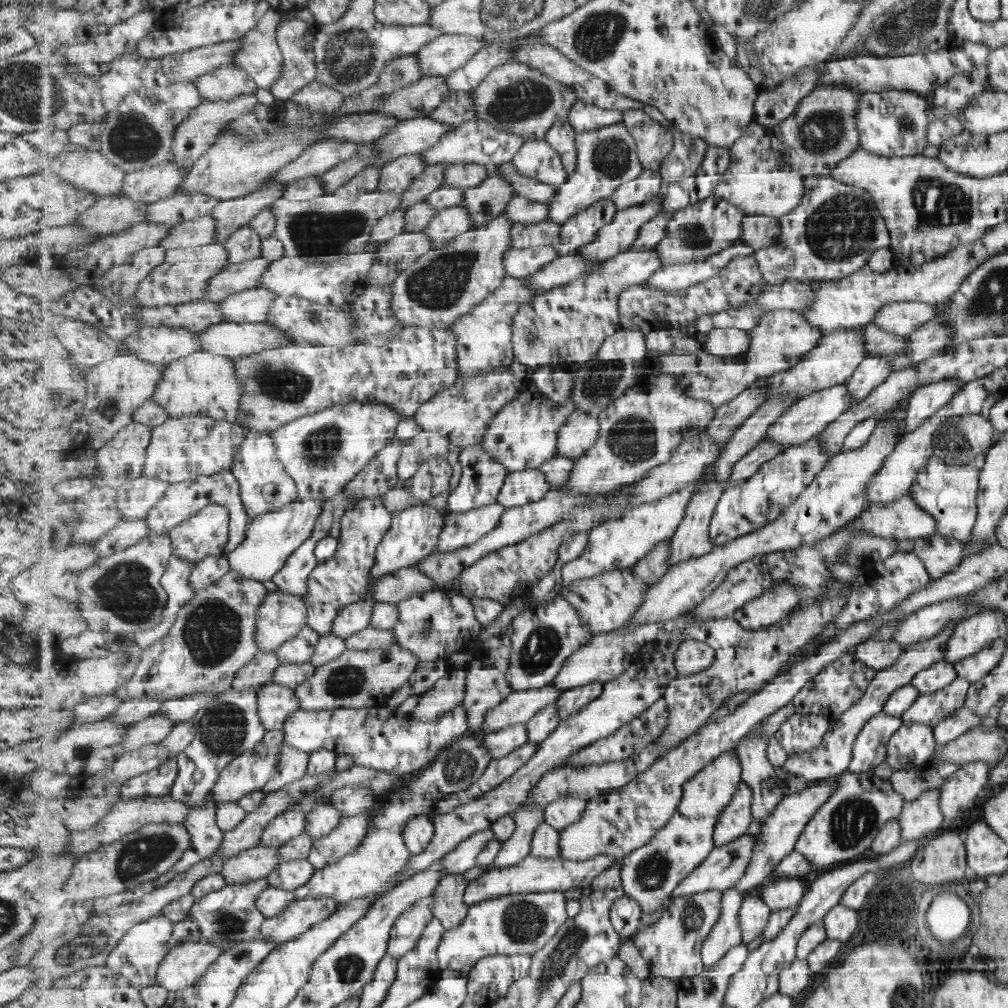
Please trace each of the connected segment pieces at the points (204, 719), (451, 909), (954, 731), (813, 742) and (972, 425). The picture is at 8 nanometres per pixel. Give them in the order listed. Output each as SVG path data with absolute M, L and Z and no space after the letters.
M229 689L219 694L207 707L199 710L193 718L195 724L195 741L189 747L177 754L180 768L176 783L170 793L173 800L179 800L183 804L191 806L191 813L184 822L192 836L192 847L187 849L182 859L170 869L169 872L158 876L156 880L158 888L171 882L176 876L189 872L194 866L211 857L224 841L224 832L217 822L218 804L213 799L213 788L224 768L232 763L246 750L257 746L264 741L266 730L258 712L259 689L247 691L235 691Z
M452 874L443 877L436 888L432 911L447 930L457 928L468 915L469 905L464 899L467 887L465 875Z
M964 706L959 707L951 715L941 720L940 724L933 727L934 744L936 748L944 744L951 743L958 736L981 724L981 717L974 710L969 710Z
M797 714L781 725L781 729L775 735L775 740L791 757L817 750L831 727L832 721L827 717Z
M963 414L944 418L945 422L936 428L931 437L932 455L944 464L973 465L979 470L984 464L983 452L992 446L995 429L984 414Z

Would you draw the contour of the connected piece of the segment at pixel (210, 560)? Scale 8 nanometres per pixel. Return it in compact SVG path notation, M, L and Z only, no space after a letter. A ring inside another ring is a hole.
M212 551L201 562L197 562L189 577L190 585L197 591L205 590L221 580L232 570L227 554Z

